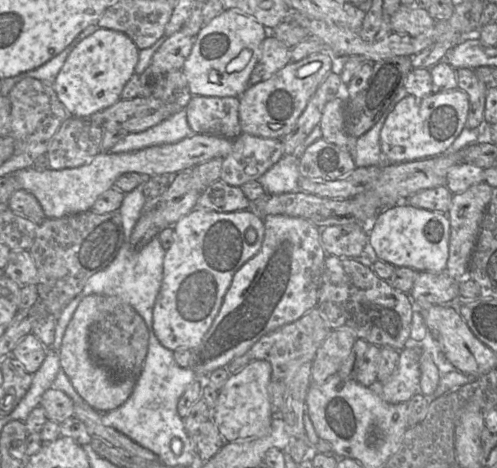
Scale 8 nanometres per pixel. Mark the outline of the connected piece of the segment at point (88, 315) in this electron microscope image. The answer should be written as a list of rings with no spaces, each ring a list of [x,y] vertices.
[[[88,295],[76,308],[63,335],[59,350],[62,370],[68,376],[78,394],[96,411],[106,413],[121,406],[131,395],[137,376],[126,376],[121,382],[111,382],[104,370],[94,360],[89,349],[89,329],[100,312],[100,303],[104,296]]]

